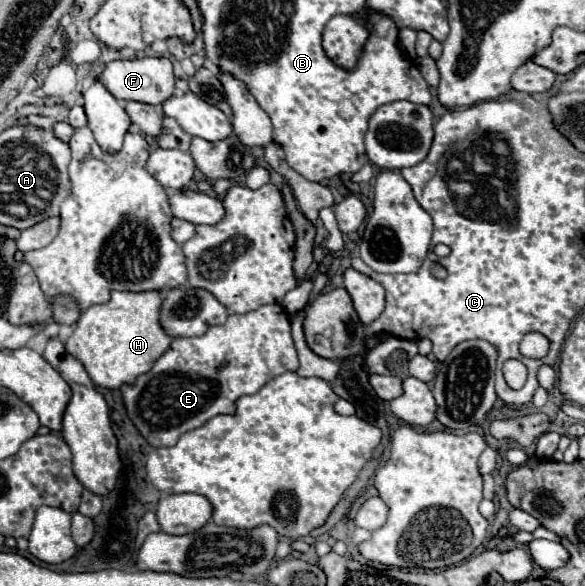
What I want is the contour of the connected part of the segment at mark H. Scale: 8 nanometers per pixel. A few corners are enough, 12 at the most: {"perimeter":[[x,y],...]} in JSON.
{"perimeter":[[164,292],[90,306],[66,350],[96,386],[134,384],[170,348]]}

